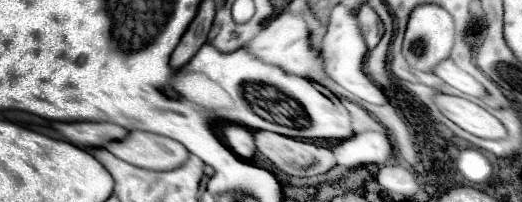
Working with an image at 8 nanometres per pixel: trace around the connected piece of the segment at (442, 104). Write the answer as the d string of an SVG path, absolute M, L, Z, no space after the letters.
M438 93L434 95L434 103L444 117L448 117L452 123L476 137L496 139L504 135L504 129L492 123L492 115L468 99Z

